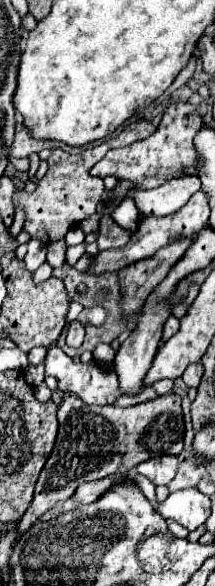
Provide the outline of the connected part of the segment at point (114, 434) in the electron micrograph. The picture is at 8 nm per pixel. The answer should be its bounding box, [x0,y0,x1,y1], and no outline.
[18,392,184,534]

